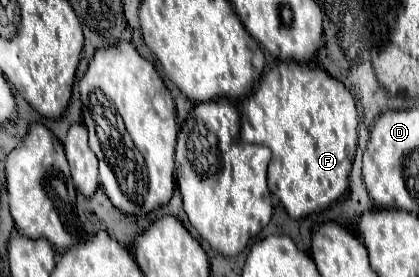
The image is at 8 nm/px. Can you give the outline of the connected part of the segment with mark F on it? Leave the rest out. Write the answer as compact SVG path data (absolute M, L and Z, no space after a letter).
M296 61L276 63L264 75L242 109L242 139L246 143L266 145L272 151L268 167L268 187L280 199L292 219L324 211L330 203L342 199L348 191L350 169L356 153L356 125L360 117L350 91L320 65L302 65Z

